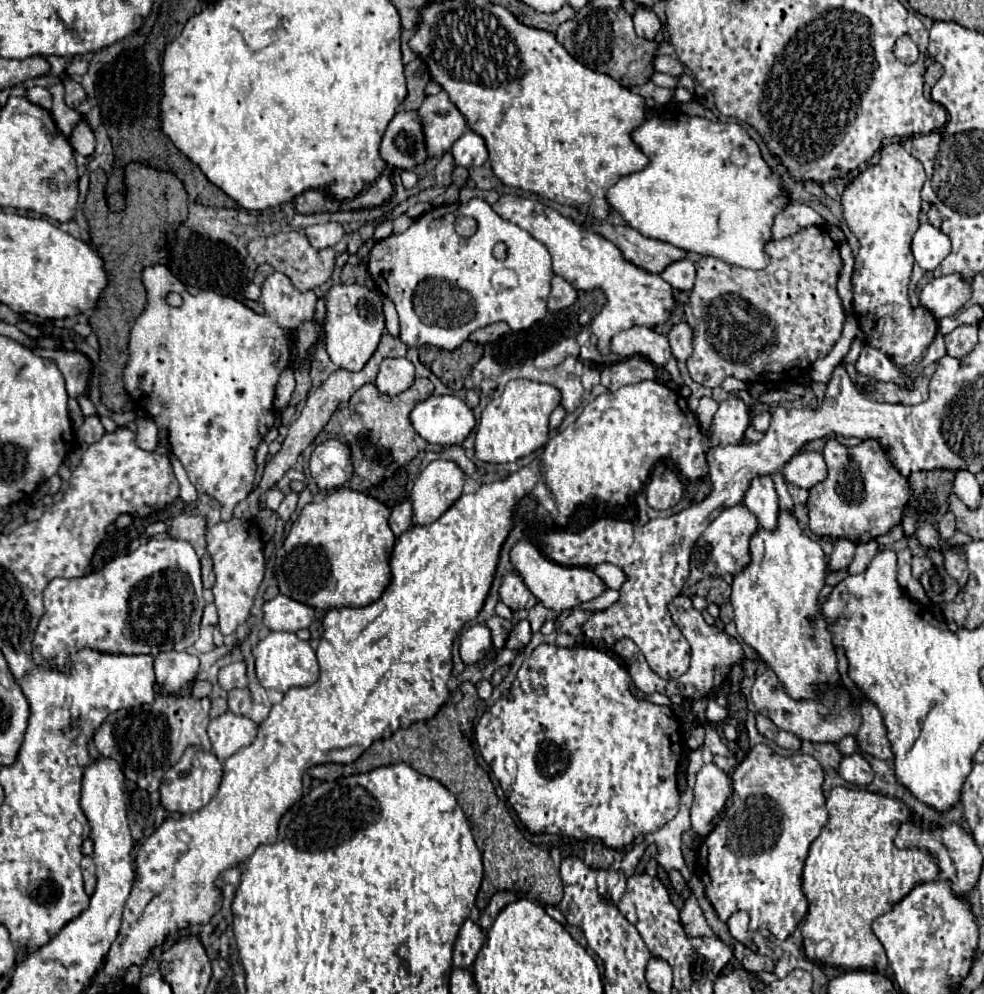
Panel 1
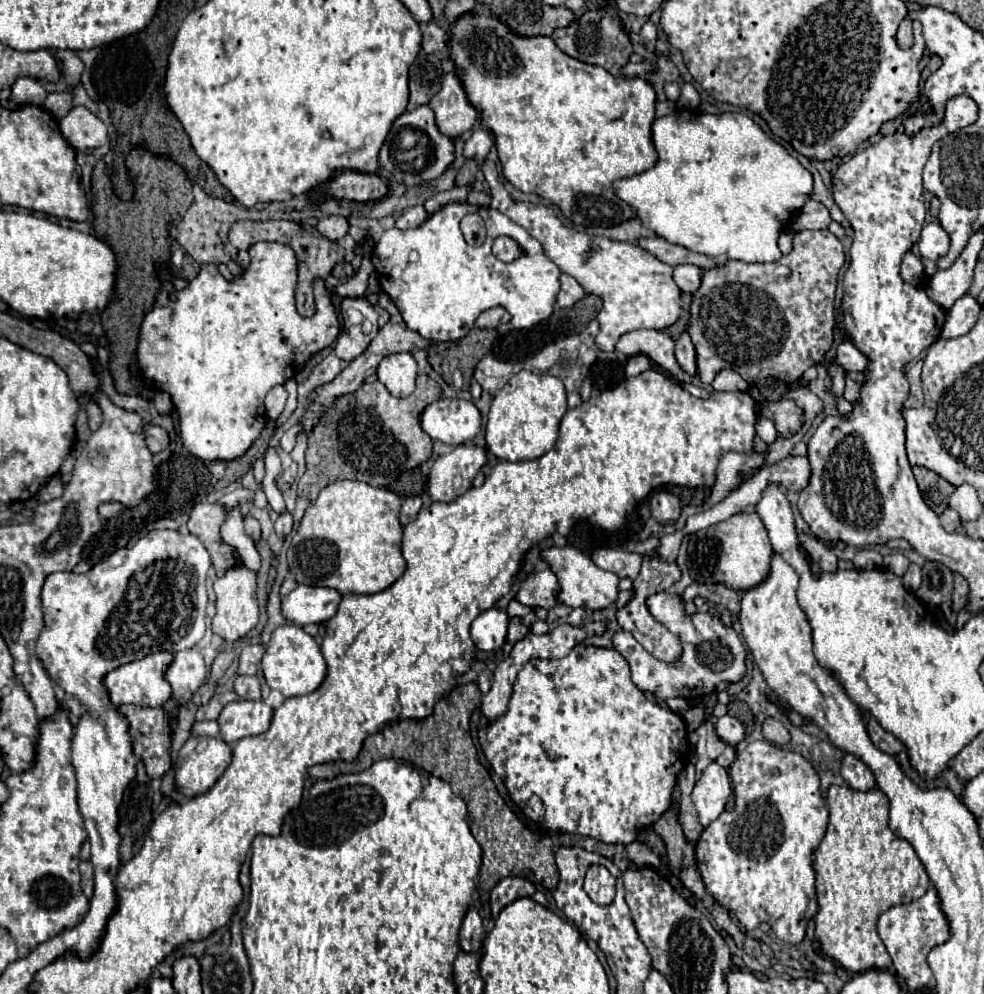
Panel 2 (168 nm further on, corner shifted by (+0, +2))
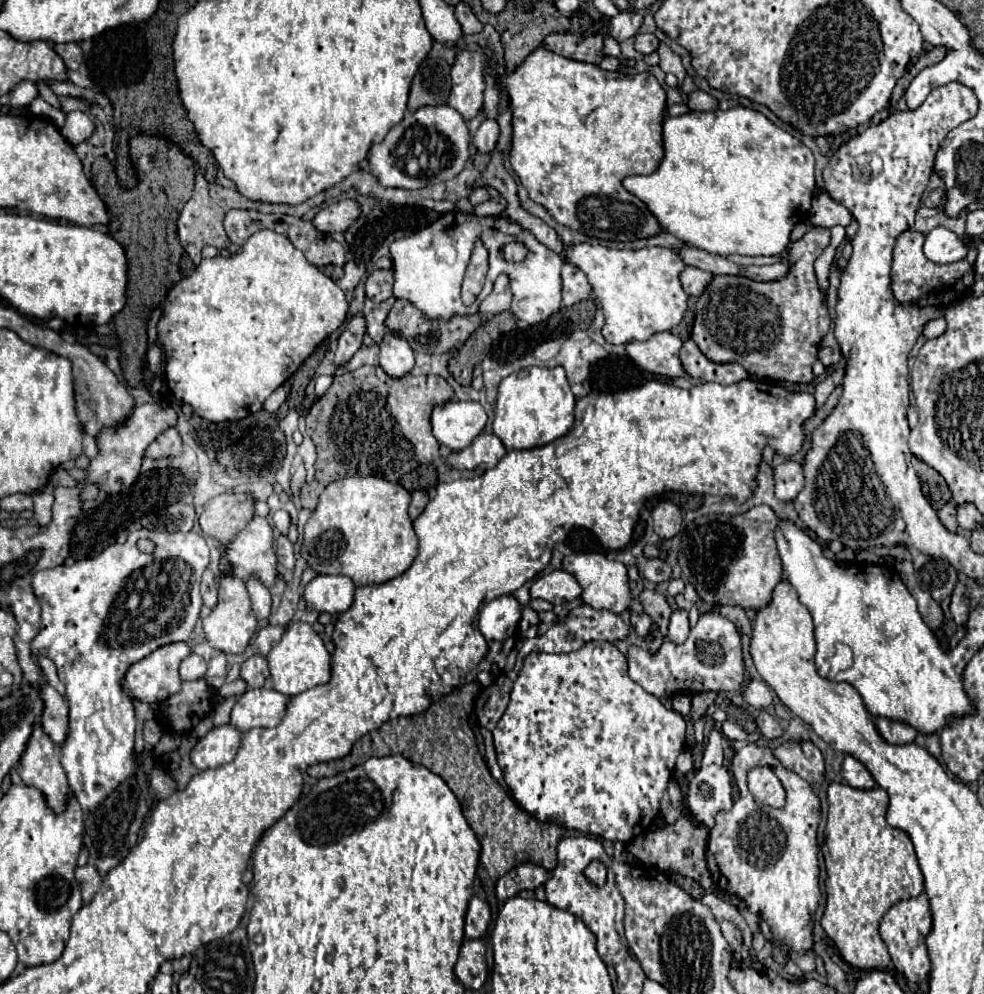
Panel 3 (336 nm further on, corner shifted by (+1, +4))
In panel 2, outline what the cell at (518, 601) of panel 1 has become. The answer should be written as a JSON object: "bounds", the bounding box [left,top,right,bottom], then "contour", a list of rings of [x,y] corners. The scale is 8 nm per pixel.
{"bounds":[516,570,558,608],"contour":[[[552,570],[536,572],[530,578],[526,578],[520,586],[520,592],[516,596],[518,602],[532,606],[532,608],[554,608],[558,606],[558,578]]]}

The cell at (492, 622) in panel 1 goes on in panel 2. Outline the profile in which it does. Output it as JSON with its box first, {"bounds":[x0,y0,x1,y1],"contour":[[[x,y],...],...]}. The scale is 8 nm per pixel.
{"bounds":[506,618,528,644],"contour":[[[512,618],[510,620],[510,626],[508,626],[508,638],[506,640],[510,644],[516,644],[520,638],[526,636],[526,632],[528,632],[528,626],[524,626],[522,618]]]}

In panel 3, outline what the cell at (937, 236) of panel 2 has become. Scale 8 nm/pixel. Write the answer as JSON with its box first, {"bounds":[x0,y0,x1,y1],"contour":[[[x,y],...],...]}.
{"bounds":[923,228,967,264],"contour":[[[933,228],[927,236],[925,236],[925,244],[923,244],[923,252],[931,262],[937,264],[951,264],[957,262],[961,258],[967,256],[967,246],[963,244],[963,240],[959,240],[951,230],[947,228]]]}

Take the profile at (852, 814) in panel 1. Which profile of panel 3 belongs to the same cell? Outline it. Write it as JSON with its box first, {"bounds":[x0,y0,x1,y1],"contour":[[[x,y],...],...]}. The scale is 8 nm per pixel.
{"bounds":[821,782,923,970],"contour":[[[843,782],[827,789],[829,802],[823,856],[827,866],[827,904],[821,918],[825,934],[833,940],[843,960],[861,970],[885,970],[891,962],[879,936],[881,916],[903,898],[923,892],[923,874],[909,836],[885,822],[889,796],[883,788],[857,790]]]}

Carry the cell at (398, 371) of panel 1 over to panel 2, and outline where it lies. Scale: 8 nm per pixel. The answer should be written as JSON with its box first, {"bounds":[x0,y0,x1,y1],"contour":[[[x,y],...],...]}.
{"bounds":[376,352,416,396],"contour":[[[408,352],[388,354],[378,364],[376,374],[392,396],[408,396],[416,382],[416,360]]]}

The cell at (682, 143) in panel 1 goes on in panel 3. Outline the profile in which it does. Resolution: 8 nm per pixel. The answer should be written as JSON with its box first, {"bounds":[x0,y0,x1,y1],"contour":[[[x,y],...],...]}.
{"bounds":[623,106,815,256],"contour":[[[737,106],[731,110],[689,112],[677,118],[665,116],[663,146],[665,156],[659,168],[647,176],[627,176],[623,188],[635,194],[659,220],[661,228],[681,242],[719,256],[777,256],[787,248],[793,226],[803,216],[807,218],[815,192],[813,154],[761,112]]]}

